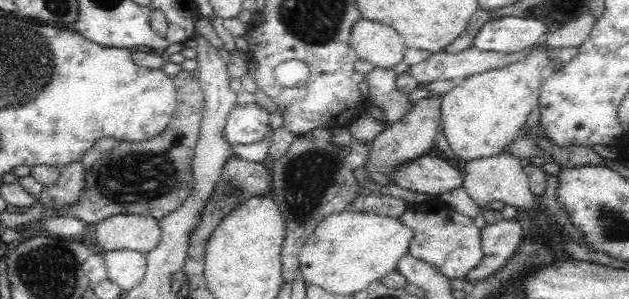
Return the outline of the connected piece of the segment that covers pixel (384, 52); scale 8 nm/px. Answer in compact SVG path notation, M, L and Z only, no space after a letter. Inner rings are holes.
M364 19L352 27L349 43L359 60L383 69L401 63L407 49L404 39L392 27Z

